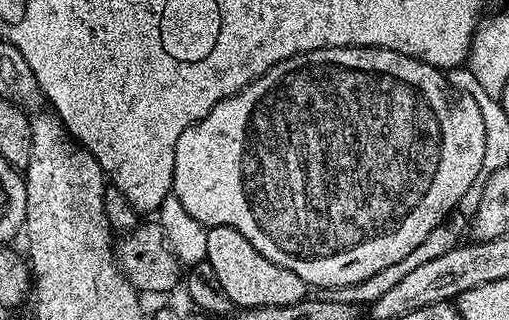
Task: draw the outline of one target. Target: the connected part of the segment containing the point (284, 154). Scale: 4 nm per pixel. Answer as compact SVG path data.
M344 46L343 48L323 48L306 54L296 54L279 64L275 64L263 76L247 84L237 94L232 94L215 108L201 122L187 127L179 144L175 144L175 172L172 193L205 227L230 226L235 232L243 232L255 248L271 260L296 276L302 278L306 287L342 286L348 288L359 285L383 268L398 264L405 256L428 238L431 230L457 207L463 192L479 175L483 164L484 132L482 113L475 100L462 90L447 88L446 75L426 62L403 56L394 50L384 50L378 46Z

